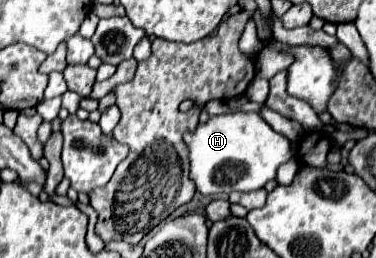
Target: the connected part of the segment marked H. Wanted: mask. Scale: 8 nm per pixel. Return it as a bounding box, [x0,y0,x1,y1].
[184,112,292,196]

